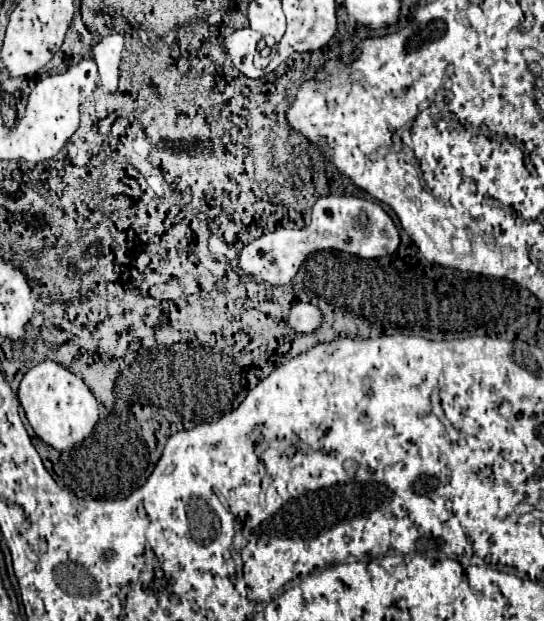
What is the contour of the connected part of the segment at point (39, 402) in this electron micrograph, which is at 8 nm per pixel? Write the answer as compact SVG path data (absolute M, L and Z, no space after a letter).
M52 360L30 368L20 384L18 394L36 436L56 450L70 450L74 444L83 442L99 420L99 402L82 378L74 376L70 370Z

